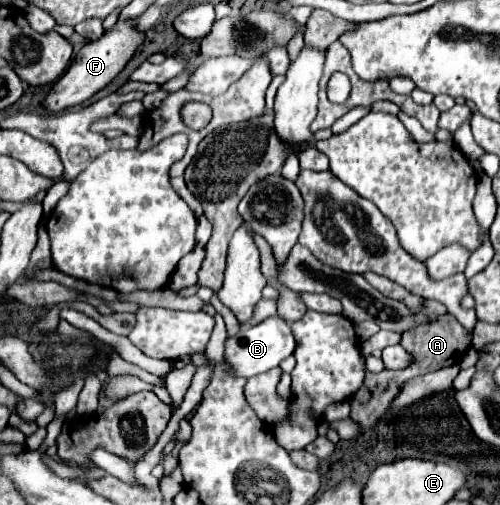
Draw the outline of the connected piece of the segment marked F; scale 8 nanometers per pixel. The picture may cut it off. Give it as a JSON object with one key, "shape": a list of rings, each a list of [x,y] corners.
{"shape":[[[121,19],[121,21],[117,21],[111,29],[107,29],[103,33],[101,39],[87,43],[75,55],[75,61],[69,65],[67,73],[63,77],[59,77],[59,81],[51,87],[51,91],[49,91],[43,105],[49,111],[61,111],[61,109],[67,109],[67,107],[73,107],[73,105],[79,105],[79,103],[87,101],[97,91],[107,87],[125,69],[125,65],[133,59],[135,51],[143,43],[145,43],[145,31],[141,31],[137,27],[137,19]]]}

